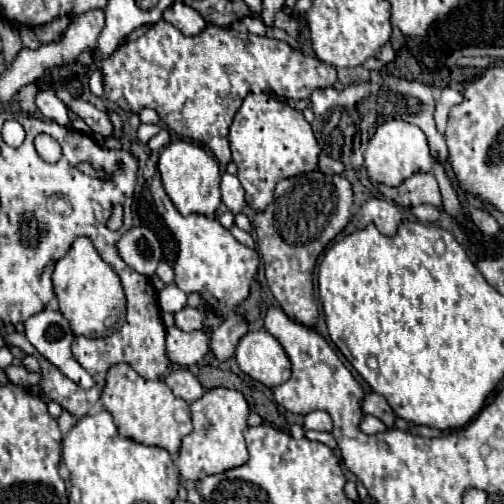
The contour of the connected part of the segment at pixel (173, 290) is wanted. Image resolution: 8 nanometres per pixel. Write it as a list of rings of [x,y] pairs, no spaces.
[[[166,285],[160,293],[158,293],[158,299],[160,299],[160,307],[162,311],[170,311],[170,313],[176,313],[180,309],[184,309],[188,303],[188,295],[184,291],[180,291],[178,287],[174,285]]]

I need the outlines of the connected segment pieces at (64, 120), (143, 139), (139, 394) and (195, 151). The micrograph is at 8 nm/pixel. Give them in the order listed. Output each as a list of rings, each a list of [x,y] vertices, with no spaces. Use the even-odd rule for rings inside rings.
[[[42,89],[36,95],[36,107],[38,111],[52,121],[58,121],[60,125],[70,125],[70,117],[68,117],[68,107],[54,95],[54,91],[50,89]]]
[[[140,123],[138,127],[138,141],[140,143],[148,143],[156,133],[160,131],[158,125],[148,125],[148,123]]]
[[[116,363],[106,373],[106,385],[102,389],[102,407],[112,415],[120,437],[138,441],[142,445],[154,445],[166,449],[176,457],[180,439],[190,433],[190,405],[178,399],[162,379],[144,379],[128,363]],[[180,409],[180,421],[178,421]]]
[[[182,139],[168,143],[160,153],[158,171],[168,197],[182,215],[200,213],[214,217],[216,209],[220,207],[220,169],[216,159],[210,157],[202,147]]]

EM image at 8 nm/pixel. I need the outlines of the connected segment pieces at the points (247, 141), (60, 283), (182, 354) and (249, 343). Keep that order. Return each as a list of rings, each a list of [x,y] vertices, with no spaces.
[[[250,93],[228,133],[232,161],[238,165],[238,179],[246,191],[246,203],[254,211],[264,211],[266,205],[274,199],[274,187],[280,179],[294,177],[318,169],[320,145],[314,137],[312,125],[304,119],[302,111],[292,109],[288,103],[268,95],[268,93]]]
[[[78,237],[70,251],[54,267],[54,291],[60,313],[68,319],[74,335],[106,337],[126,321],[126,299],[120,277],[106,265],[88,237]]]
[[[172,327],[166,333],[166,349],[170,361],[176,365],[190,367],[194,363],[200,363],[202,357],[210,351],[210,331],[200,329],[186,333],[178,327]]]
[[[250,331],[236,349],[238,367],[266,387],[278,387],[290,379],[290,359],[282,345],[266,331]]]

